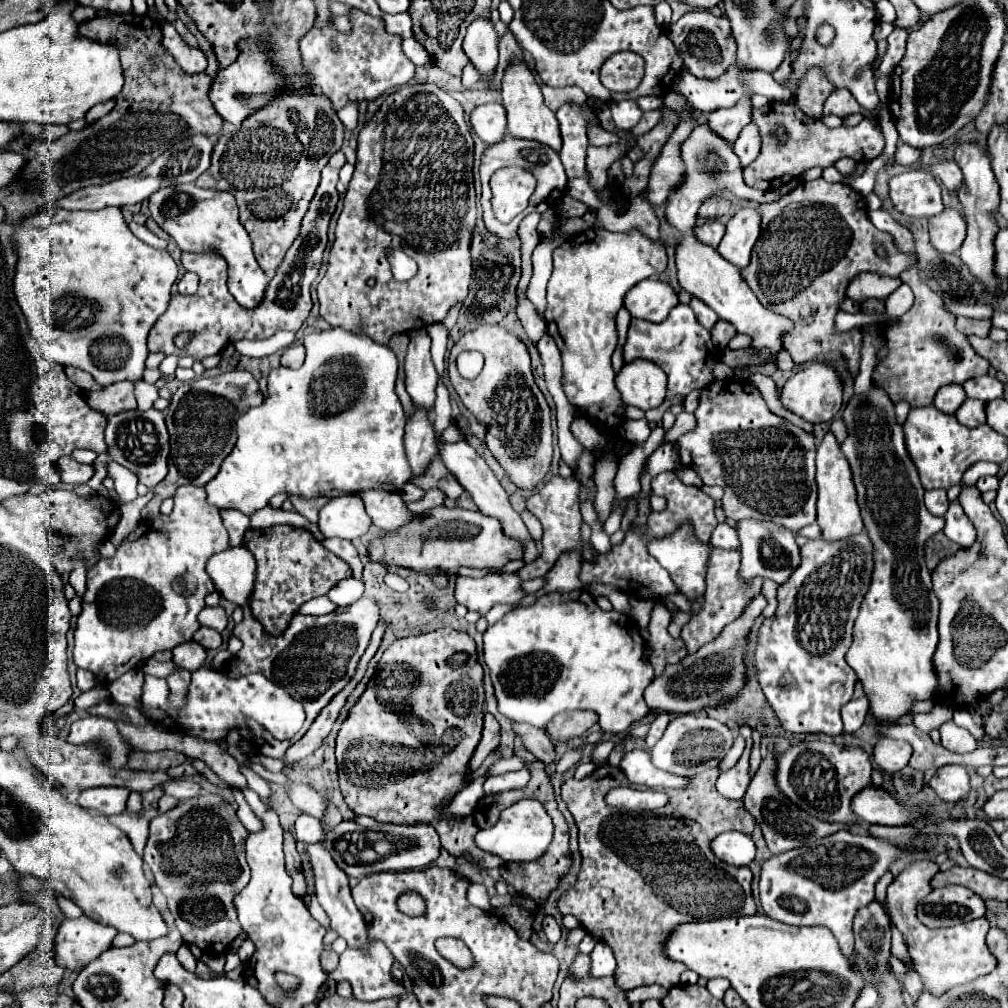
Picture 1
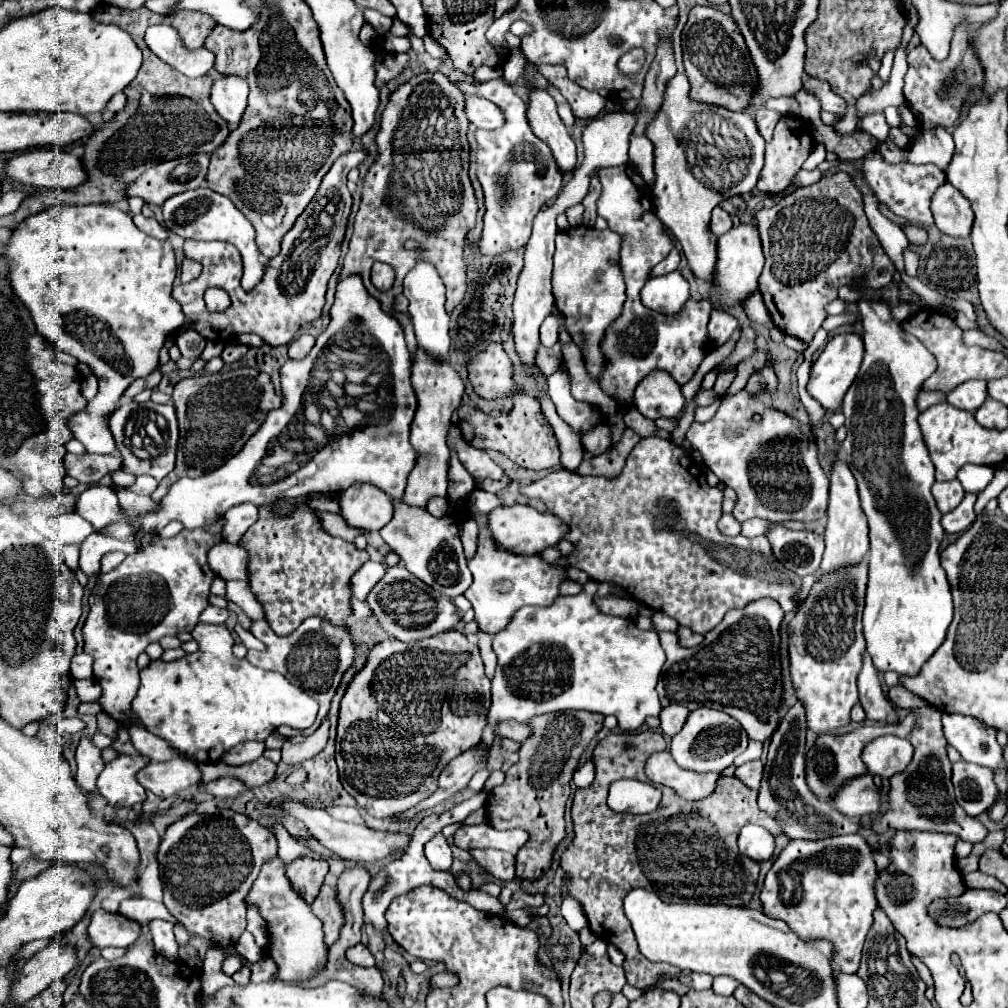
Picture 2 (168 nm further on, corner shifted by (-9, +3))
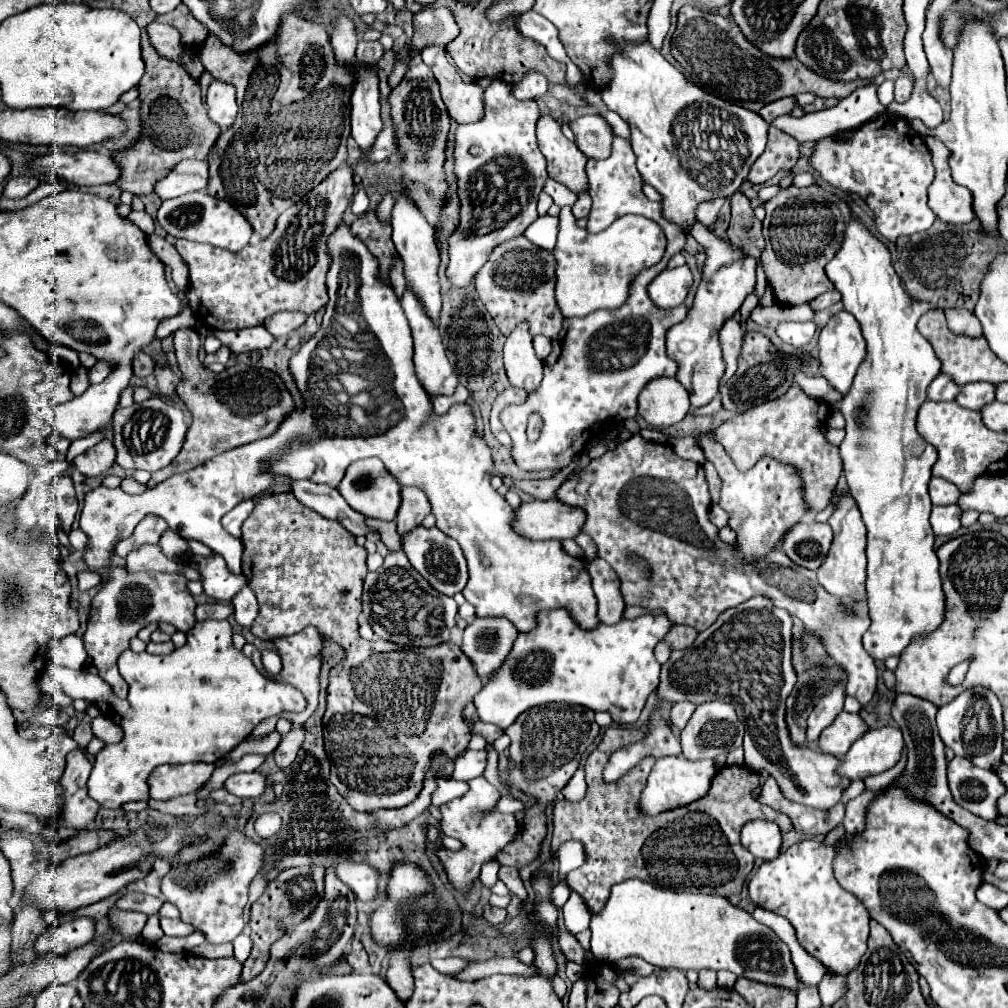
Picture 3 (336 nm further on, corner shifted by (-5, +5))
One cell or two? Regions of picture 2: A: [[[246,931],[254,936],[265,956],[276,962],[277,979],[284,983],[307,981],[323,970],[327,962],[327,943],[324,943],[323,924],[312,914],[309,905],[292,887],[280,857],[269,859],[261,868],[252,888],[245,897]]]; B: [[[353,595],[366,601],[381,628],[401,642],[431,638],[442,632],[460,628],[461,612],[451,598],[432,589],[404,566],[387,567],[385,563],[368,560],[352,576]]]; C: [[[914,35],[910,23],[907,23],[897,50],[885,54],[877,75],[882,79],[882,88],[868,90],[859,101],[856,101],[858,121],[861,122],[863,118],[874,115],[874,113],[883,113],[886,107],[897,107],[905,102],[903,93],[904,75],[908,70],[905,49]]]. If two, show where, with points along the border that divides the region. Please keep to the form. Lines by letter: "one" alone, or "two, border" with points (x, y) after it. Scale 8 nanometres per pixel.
A: two, border (247, 905), (253, 904), (266, 922), (269, 942), (265, 949)
B: two, border (387, 567), (364, 597), (365, 600)
C: two, border (894, 52), (890, 75), (887, 82), (883, 85)

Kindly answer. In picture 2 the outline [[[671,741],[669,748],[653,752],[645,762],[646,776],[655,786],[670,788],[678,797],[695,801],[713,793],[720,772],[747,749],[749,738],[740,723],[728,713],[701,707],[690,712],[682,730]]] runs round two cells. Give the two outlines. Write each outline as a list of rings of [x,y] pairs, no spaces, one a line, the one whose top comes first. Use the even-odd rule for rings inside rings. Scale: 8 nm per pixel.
[[[701,707],[690,712],[682,730],[677,732],[671,741],[668,749],[680,768],[696,772],[720,773],[734,763],[736,756],[747,749],[749,738],[740,723],[728,713]]]
[[[667,748],[655,751],[645,762],[645,773],[655,786],[667,787],[684,800],[702,800],[710,796],[720,777],[717,772],[696,772],[676,765]]]

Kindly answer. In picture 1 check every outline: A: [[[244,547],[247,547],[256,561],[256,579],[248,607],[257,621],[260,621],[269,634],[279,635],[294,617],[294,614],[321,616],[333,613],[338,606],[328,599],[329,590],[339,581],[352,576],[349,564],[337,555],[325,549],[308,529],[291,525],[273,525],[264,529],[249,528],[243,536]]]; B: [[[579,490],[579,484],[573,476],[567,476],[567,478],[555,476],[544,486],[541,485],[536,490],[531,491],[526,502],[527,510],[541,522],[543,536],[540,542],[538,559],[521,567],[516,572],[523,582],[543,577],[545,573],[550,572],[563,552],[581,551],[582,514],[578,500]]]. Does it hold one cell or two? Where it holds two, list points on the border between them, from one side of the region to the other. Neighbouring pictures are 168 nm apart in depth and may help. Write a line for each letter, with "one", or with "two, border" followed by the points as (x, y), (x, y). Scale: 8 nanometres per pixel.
A: two, border (327, 596), (320, 595), (310, 598), (295, 611), (296, 613)
B: one

